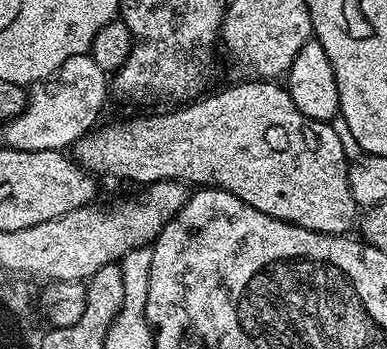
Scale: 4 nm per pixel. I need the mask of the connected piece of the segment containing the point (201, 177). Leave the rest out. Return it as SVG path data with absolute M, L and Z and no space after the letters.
M244 79L241 82L221 93L209 92L177 108L180 109L177 113L156 113L153 117L132 117L129 121L101 124L76 142L75 160L80 168L93 175L109 173L112 177L125 177L128 181L137 181L140 187L153 185L155 181L183 181L192 187L230 191L230 195L238 195L242 203L250 203L250 207L274 219L319 233L351 234L358 221L358 206L354 195L350 195L350 159L343 153L338 135L334 135L334 127L327 121L315 121L302 115L302 111L294 107L287 88L275 80Z

